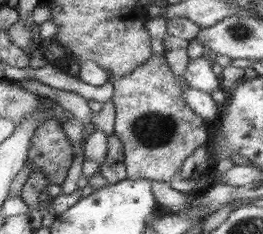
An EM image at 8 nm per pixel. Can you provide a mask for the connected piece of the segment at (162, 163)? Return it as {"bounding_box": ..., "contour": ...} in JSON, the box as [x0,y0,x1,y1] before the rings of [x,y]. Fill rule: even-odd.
{"bounding_box":[106,55,209,183],"contour":[[[160,55],[141,63],[127,76],[106,74],[106,83],[113,84],[113,131],[123,146],[126,177],[169,183],[176,178],[183,160],[209,137],[209,125],[183,102],[187,82],[175,78],[166,57]]]}

